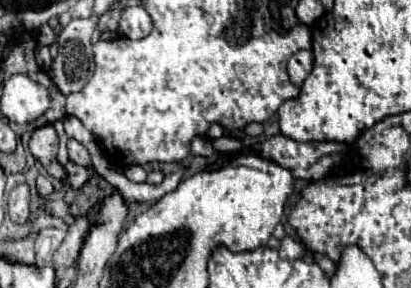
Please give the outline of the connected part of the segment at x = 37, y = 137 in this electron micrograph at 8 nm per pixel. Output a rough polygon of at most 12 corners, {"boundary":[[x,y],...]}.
{"boundary":[[51,124],[31,134],[29,150],[45,168],[57,156],[57,132]]}

